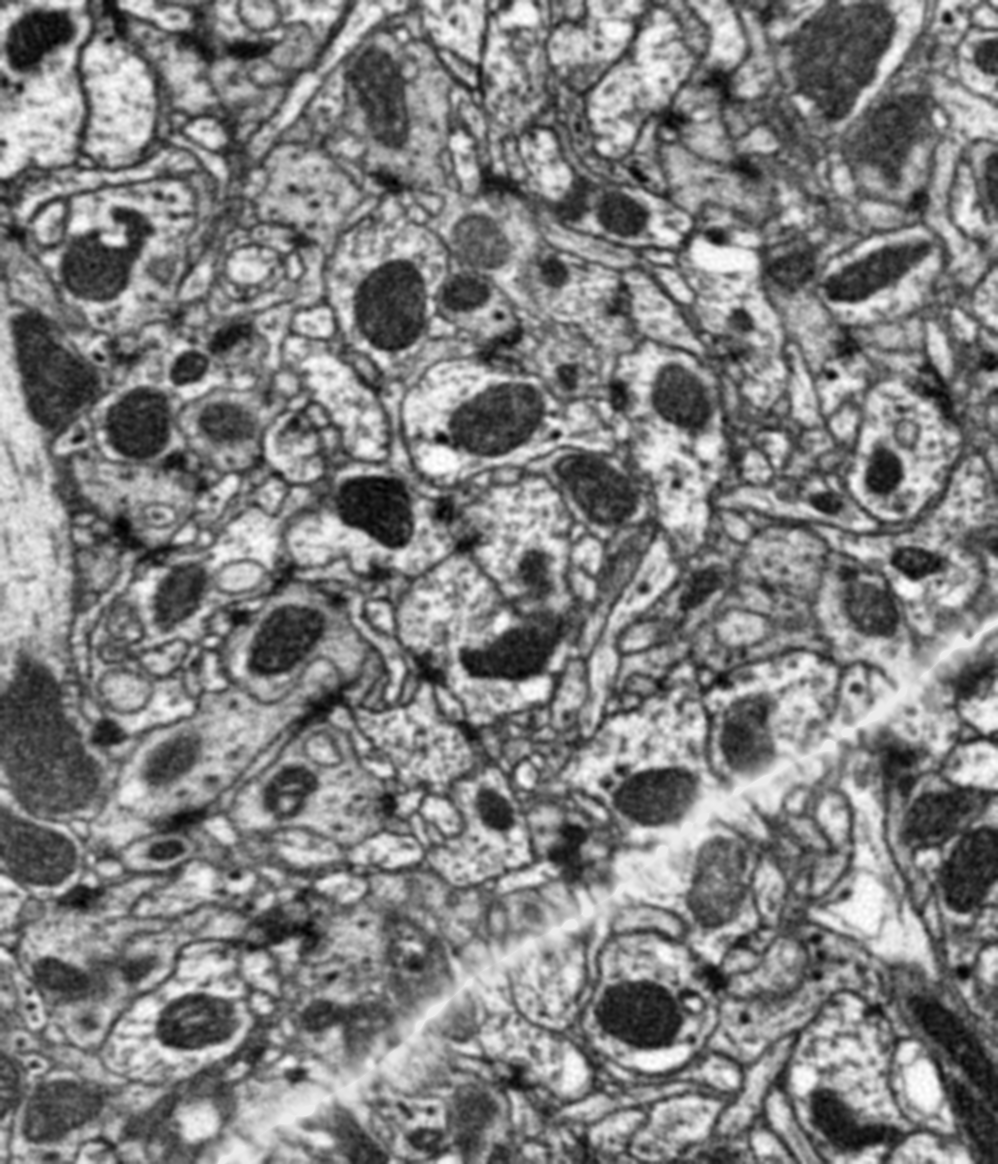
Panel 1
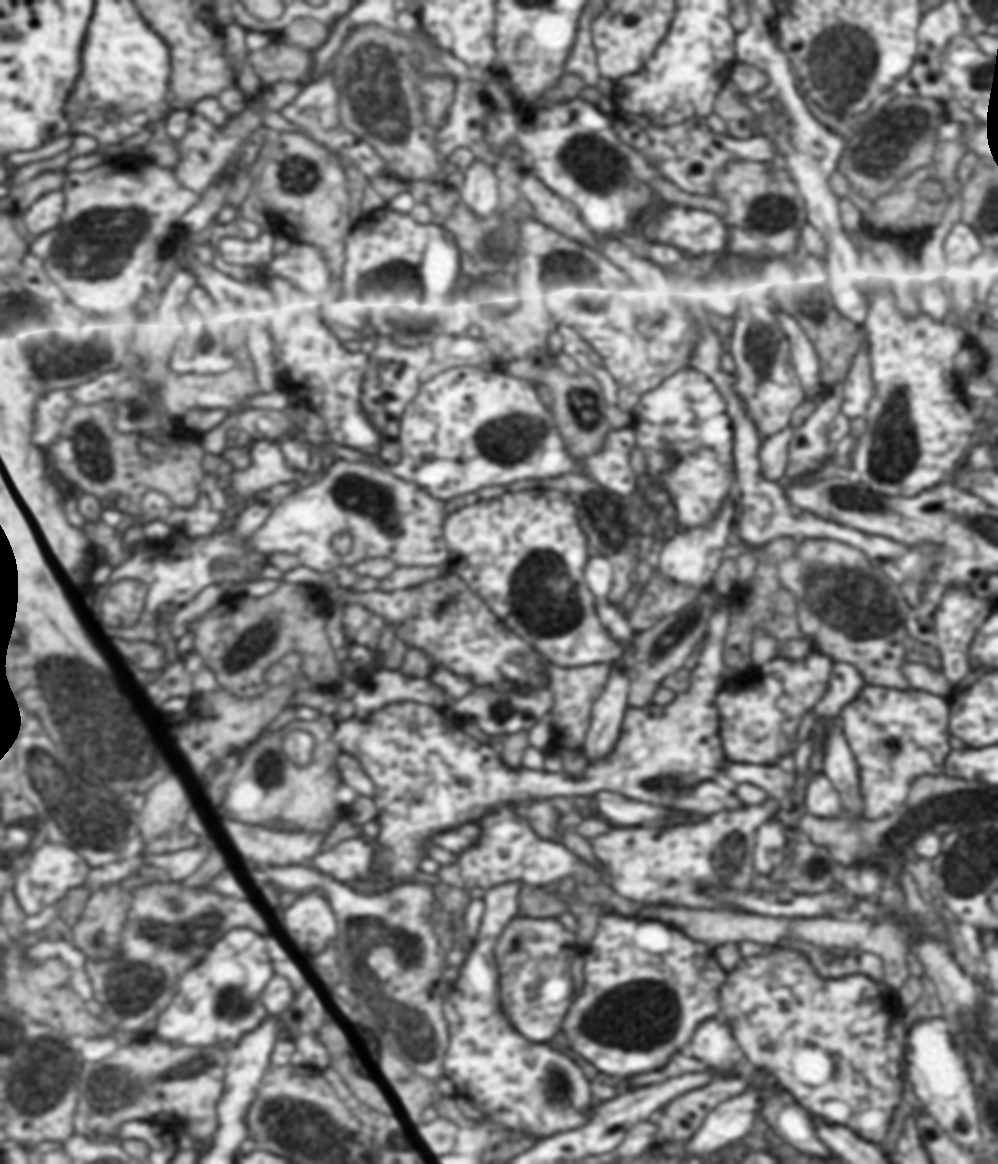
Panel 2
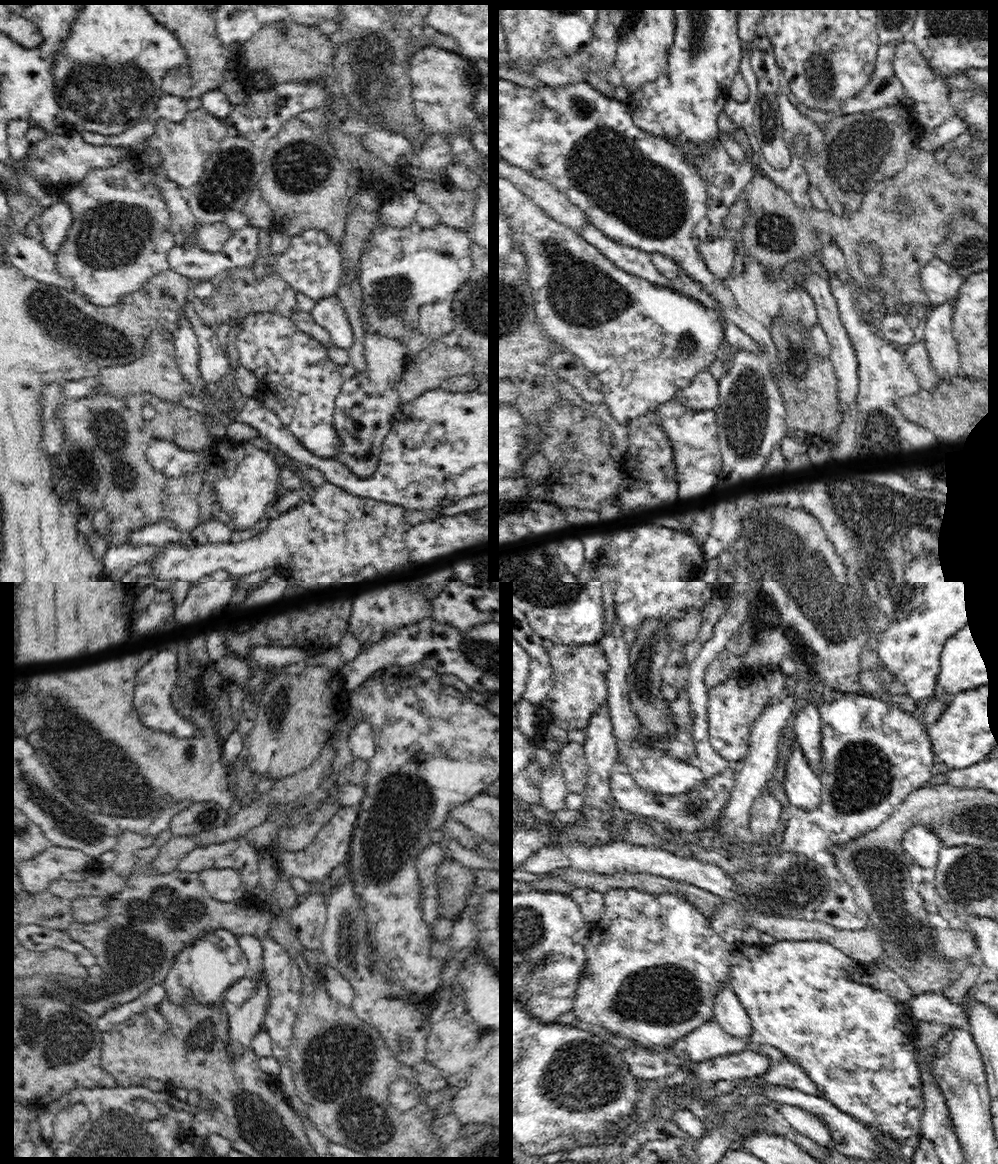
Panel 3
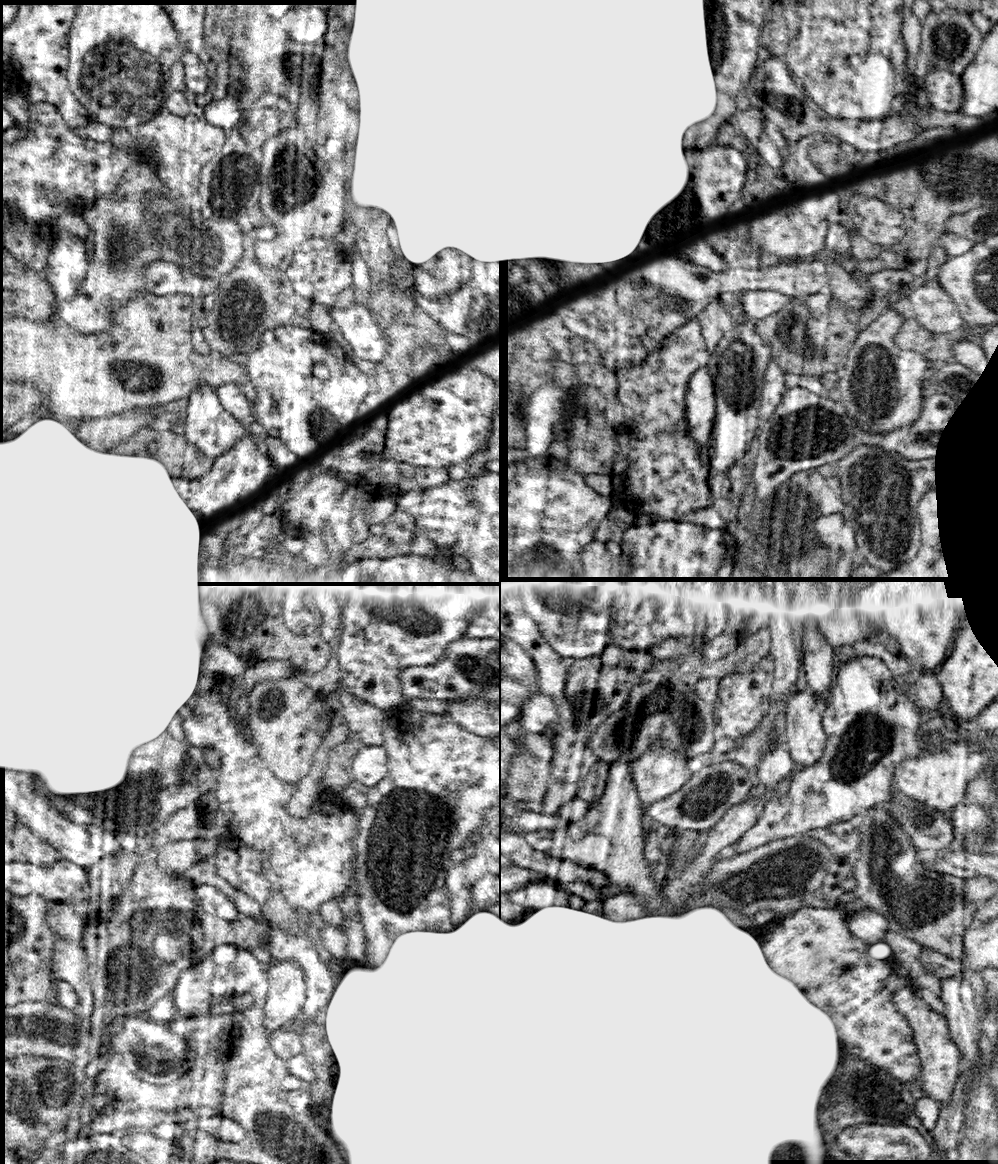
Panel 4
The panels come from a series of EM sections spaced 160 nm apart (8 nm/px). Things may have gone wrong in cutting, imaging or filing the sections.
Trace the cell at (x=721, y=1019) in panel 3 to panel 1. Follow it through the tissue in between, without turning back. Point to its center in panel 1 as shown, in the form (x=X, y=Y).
(x=721, y=1072)

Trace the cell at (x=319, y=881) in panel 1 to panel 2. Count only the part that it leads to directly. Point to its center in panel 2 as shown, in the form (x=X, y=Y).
(x=312, y=927)

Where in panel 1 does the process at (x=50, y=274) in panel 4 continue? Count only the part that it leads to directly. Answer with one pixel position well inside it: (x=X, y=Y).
(x=49, y=227)

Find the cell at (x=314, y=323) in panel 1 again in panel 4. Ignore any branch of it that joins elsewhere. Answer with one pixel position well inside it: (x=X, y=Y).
(x=358, y=327)

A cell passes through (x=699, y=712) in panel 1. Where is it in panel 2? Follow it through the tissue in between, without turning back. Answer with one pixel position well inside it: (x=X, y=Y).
(x=430, y=778)

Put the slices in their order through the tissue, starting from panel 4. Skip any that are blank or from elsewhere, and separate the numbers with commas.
4, 3, 2, 1

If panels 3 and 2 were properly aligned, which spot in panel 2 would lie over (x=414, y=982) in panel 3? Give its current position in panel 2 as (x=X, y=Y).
(x=426, y=987)

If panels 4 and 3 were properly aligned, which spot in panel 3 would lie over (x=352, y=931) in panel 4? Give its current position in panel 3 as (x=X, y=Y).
(x=331, y=928)

